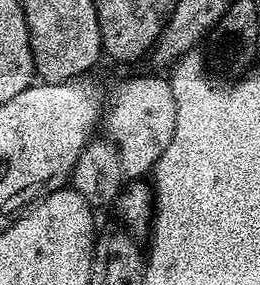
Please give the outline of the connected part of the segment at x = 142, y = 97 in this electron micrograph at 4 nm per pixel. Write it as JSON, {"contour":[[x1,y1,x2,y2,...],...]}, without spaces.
{"contour":[[165,75,134,76,114,88,114,97,109,97,104,108,105,135,118,147,122,159,122,171,127,177,142,178,153,173,156,162,164,150,168,150,168,142,172,142,172,134,176,134,176,98,172,98,172,86]]}

